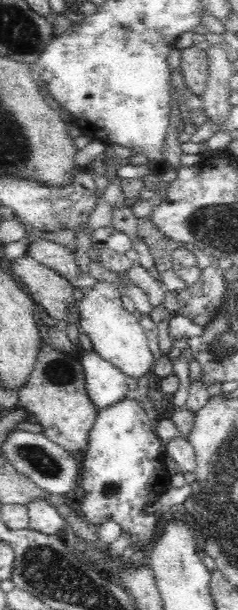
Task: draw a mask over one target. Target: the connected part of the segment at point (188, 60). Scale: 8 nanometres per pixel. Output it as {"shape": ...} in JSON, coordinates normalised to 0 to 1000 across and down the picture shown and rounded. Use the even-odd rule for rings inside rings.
{"shape":[[[815,74],[761,80],[765,103],[748,110],[807,152],[849,159],[874,133],[866,87]]]}

